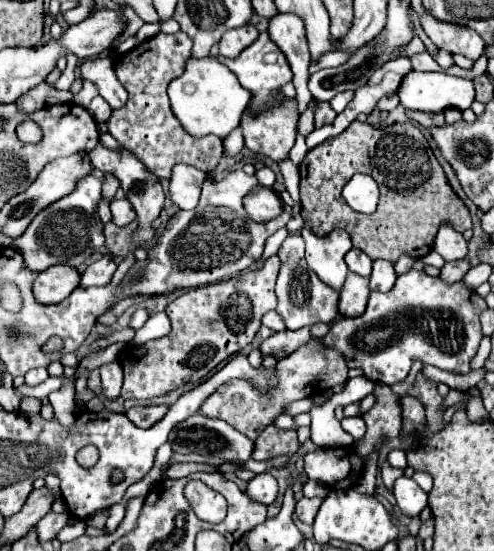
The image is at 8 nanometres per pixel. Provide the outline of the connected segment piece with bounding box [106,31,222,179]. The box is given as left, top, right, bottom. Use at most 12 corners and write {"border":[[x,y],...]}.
{"border":[[148,39],[124,53],[128,91],[108,133],[158,179],[176,163],[210,172],[222,139],[186,135],[166,87],[192,41]]}

